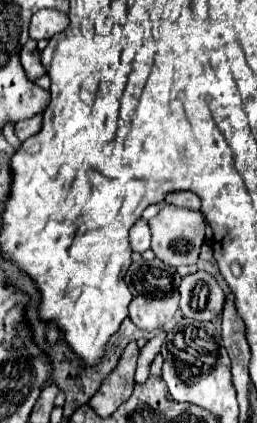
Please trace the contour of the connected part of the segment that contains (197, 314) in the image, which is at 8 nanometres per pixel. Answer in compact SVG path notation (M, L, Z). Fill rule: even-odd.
M203 270L185 276L179 284L179 294L179 310L189 320L211 322L223 310L225 292L219 282Z

